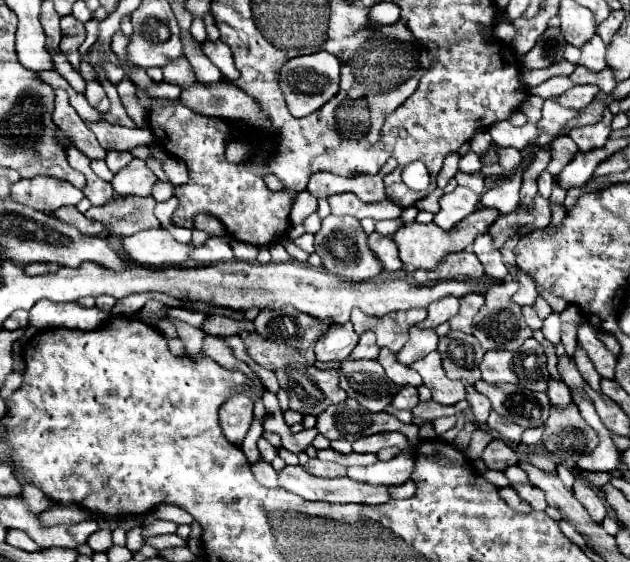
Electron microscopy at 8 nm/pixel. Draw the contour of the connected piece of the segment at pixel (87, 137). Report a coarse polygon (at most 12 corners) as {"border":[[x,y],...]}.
{"border":[[54,90],[54,124],[92,160],[106,158],[92,130],[68,104],[64,90]]}

